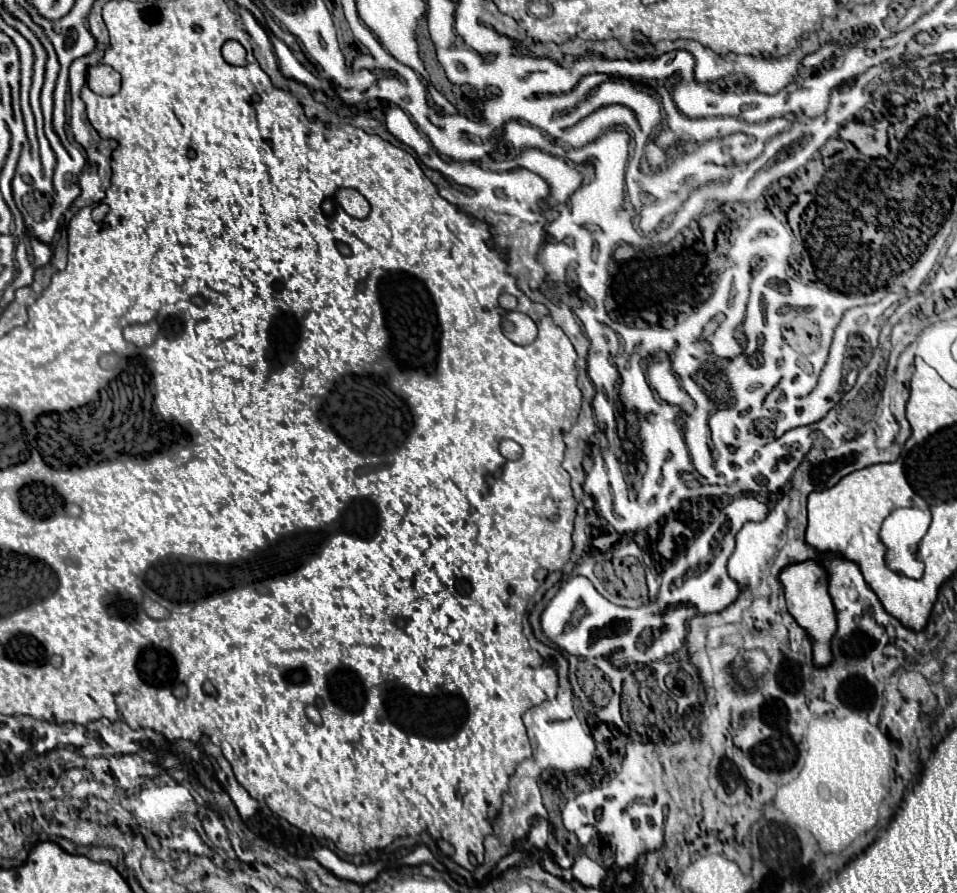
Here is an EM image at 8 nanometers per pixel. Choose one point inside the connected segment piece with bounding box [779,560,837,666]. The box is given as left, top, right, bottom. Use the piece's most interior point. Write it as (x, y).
(809, 603)

